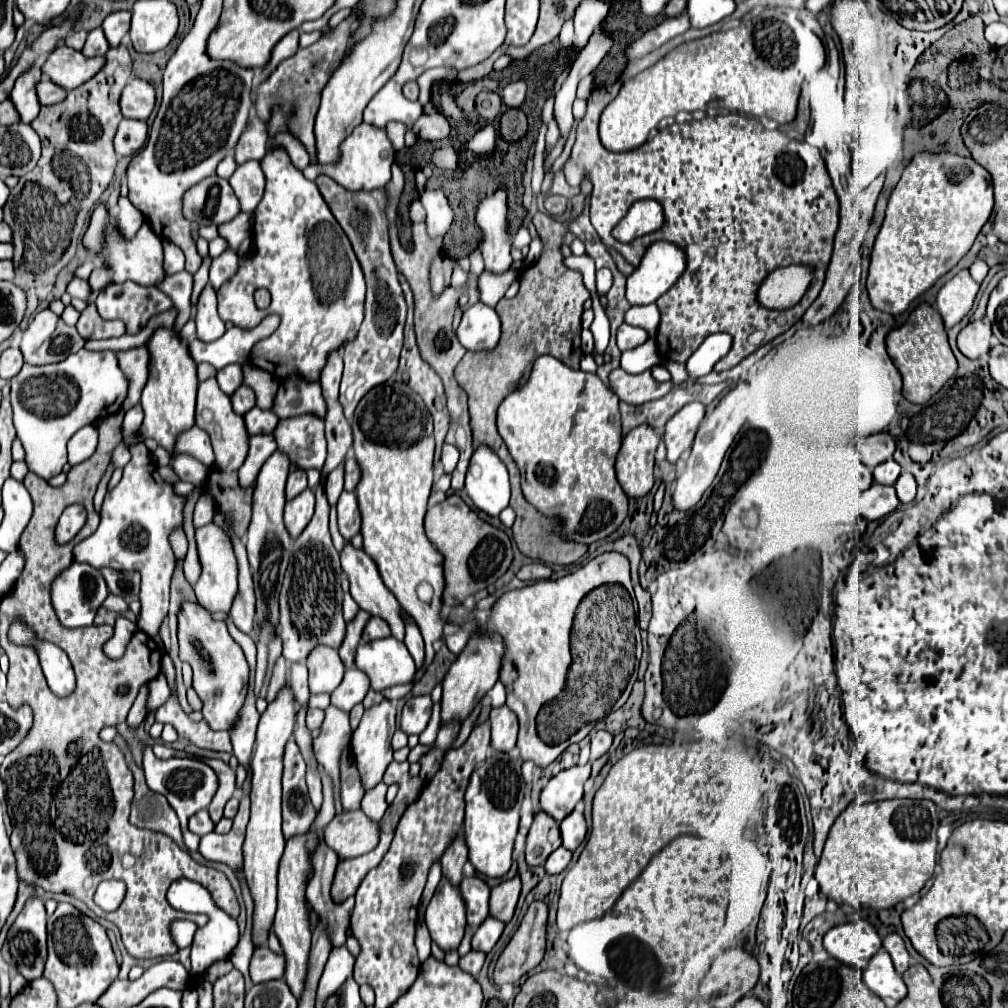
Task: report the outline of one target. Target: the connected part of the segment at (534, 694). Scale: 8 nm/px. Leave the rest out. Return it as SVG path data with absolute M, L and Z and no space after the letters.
M603 553L591 559L585 567L575 573L569 573L561 579L545 579L530 583L527 587L513 589L501 595L487 621L479 623L475 633L499 633L503 639L503 659L499 681L507 689L507 707L519 717L519 739L517 747L521 751L521 759L535 761L539 767L547 767L555 761L569 745L543 745L539 735L535 733L535 713L543 701L549 701L559 695L565 683L567 667L571 663L569 653L569 633L575 617L575 609L581 599L595 587L605 583L619 583L629 593L633 593L631 577L629 577L629 561L621 553Z

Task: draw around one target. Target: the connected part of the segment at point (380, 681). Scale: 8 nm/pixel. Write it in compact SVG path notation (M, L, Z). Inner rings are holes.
M395 637L377 639L377 641L369 641L369 643L359 643L357 655L355 655L355 667L361 669L369 677L371 689L375 689L375 691L383 691L383 689L387 689L391 685L399 685L399 683L409 683L415 677L413 657L409 655L405 643L395 639Z

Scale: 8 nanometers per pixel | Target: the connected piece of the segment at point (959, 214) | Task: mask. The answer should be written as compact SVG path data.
M917 153L913 161L905 167L901 181L889 197L885 221L875 239L867 277L871 305L877 311L889 315L903 313L915 297L925 293L941 275L945 275L961 261L961 257L971 249L975 237L989 219L991 209L991 175L979 163L975 163L971 157L961 157L953 153Z

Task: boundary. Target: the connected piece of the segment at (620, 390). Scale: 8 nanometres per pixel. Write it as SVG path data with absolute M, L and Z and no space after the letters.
M615 369L609 375L609 379L611 379L611 389L617 393L617 397L625 403L631 403L631 405L641 405L641 403L659 399L673 389L671 381L659 383L651 377L649 371L639 373L639 375L631 375L623 369Z

